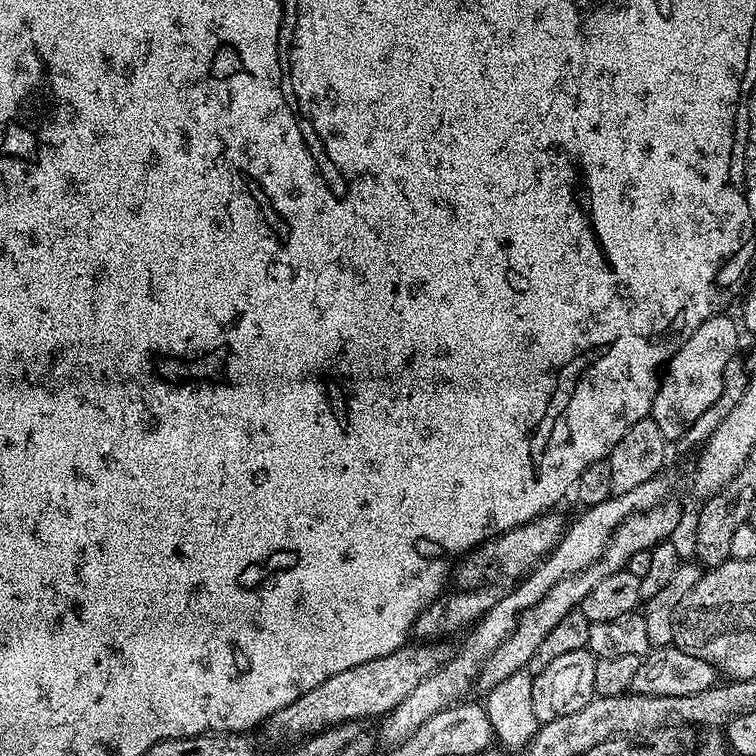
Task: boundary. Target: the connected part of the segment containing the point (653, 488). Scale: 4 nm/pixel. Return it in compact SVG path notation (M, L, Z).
M663 475L656 476L650 482L642 482L642 486L630 490L627 494L612 495L606 502L598 502L598 506L584 508L581 516L573 524L571 521L567 525L564 536L558 542L556 549L549 556L544 557L519 583L509 587L512 589L505 596L501 595L495 606L471 629L473 632L461 646L460 653L457 656L455 653L445 660L437 672L430 674L430 678L426 678L426 682L422 682L418 690L410 694L410 698L406 698L379 721L379 739L383 743L385 740L388 746L400 745L406 742L406 738L410 738L410 734L414 734L414 730L418 730L418 726L426 722L426 718L430 718L430 714L453 707L461 701L472 684L474 686L480 669L494 654L494 650L498 650L500 643L515 630L526 610L542 602L542 598L546 598L546 594L562 578L576 576L579 572L585 572L591 564L596 563L607 550L608 543L612 541L612 535L615 534L617 526L623 520L630 518L635 512L644 512L647 508L653 508L655 504L661 504L669 497L667 496L668 484L664 479Z

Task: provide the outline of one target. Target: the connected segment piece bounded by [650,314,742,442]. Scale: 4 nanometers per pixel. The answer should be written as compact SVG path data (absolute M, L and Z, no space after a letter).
M721 314L702 322L690 338L686 338L683 346L672 355L662 372L660 387L652 403L650 419L658 422L658 430L669 442L679 441L690 426L694 426L702 413L714 402L718 402L718 394L722 394L722 382L726 374L726 362L737 355L736 347L740 344L741 329L728 314Z

